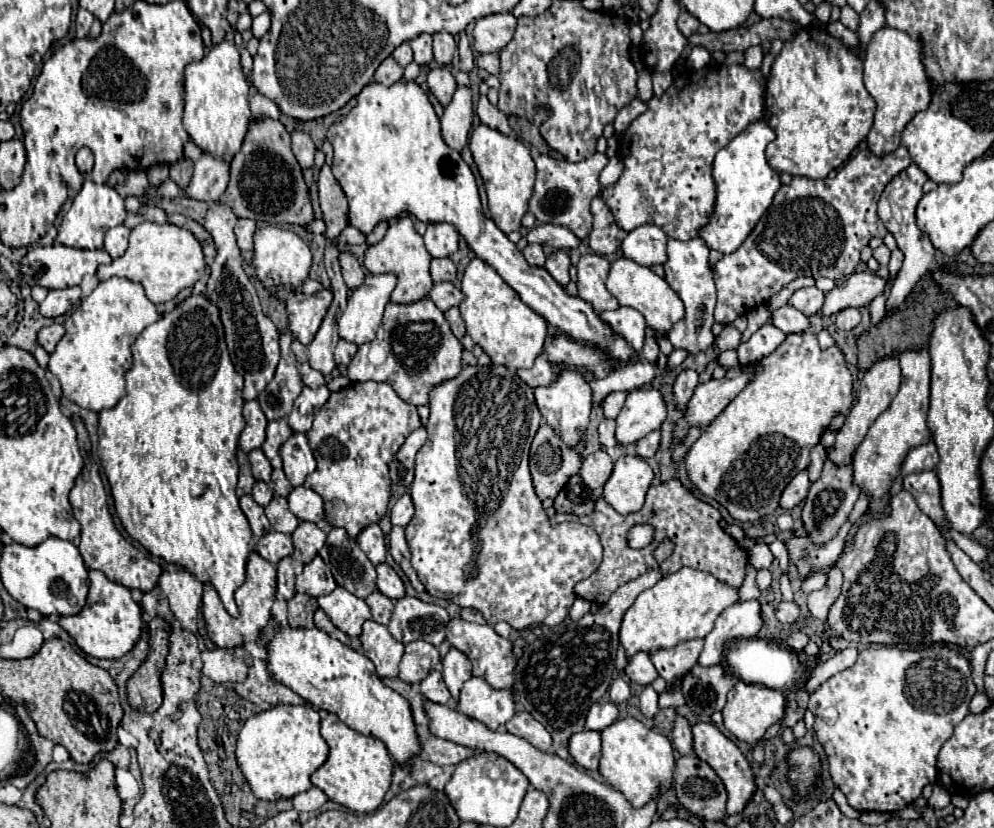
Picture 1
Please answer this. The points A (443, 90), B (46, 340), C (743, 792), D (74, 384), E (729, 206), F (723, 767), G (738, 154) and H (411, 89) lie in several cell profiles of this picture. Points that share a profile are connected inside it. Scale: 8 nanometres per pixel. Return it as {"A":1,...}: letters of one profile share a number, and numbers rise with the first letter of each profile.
{"A":1,"B":2,"C":3,"D":4,"E":5,"F":3,"G":5,"H":6}

